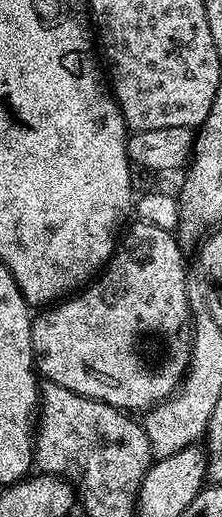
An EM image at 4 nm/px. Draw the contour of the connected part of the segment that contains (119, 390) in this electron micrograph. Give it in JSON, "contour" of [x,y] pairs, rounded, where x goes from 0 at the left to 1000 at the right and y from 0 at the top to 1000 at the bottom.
{"contour":[[[604,429],[604,435],[572,445],[568,458],[554,464],[545,458],[527,466],[509,495],[477,509],[477,516],[459,520],[437,540],[383,551],[347,569],[248,586],[221,602],[176,602],[189,605],[176,611],[167,605],[140,617],[135,644],[144,646],[144,677],[153,679],[153,700],[167,718],[230,743],[266,743],[270,747],[288,747],[288,754],[324,754],[365,766],[392,766],[419,774],[500,781],[509,789],[563,793],[586,801],[653,799],[730,776],[761,772],[775,762],[802,756],[802,747],[833,729],[838,712],[856,706],[856,685],[865,679],[856,667],[865,658],[856,636],[865,627],[865,617],[856,619],[856,573],[838,567],[838,518],[820,513],[820,493],[829,493],[829,484],[770,443]]]}

